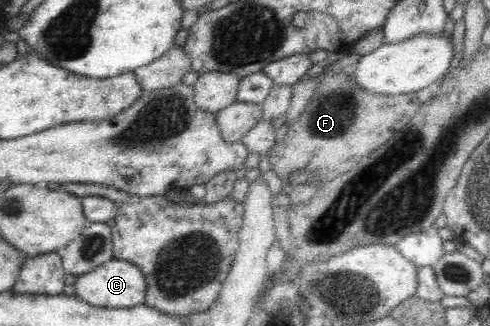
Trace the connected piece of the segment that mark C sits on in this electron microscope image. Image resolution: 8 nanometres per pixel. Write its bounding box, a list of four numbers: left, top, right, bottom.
[69,258,146,308]

